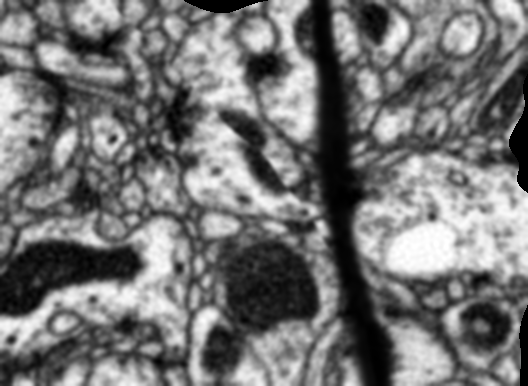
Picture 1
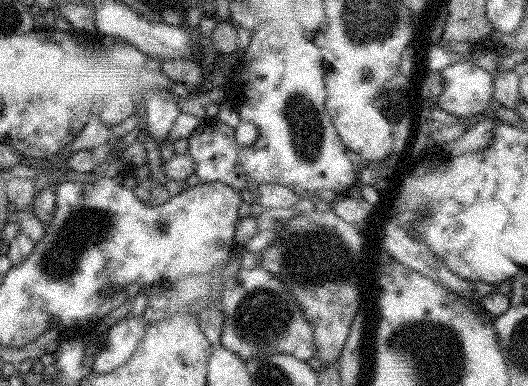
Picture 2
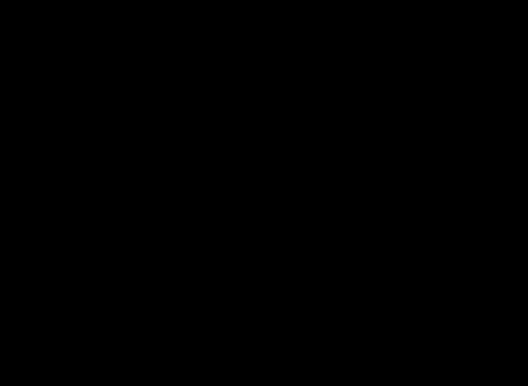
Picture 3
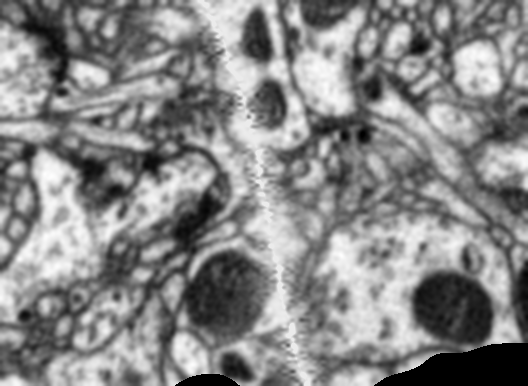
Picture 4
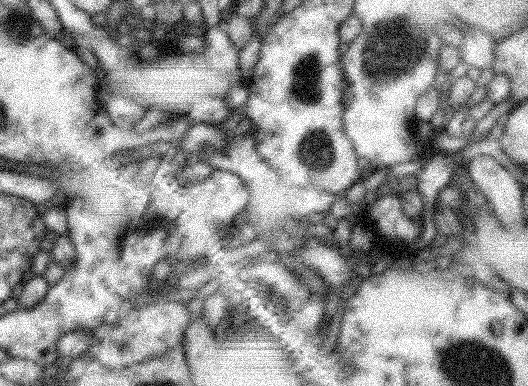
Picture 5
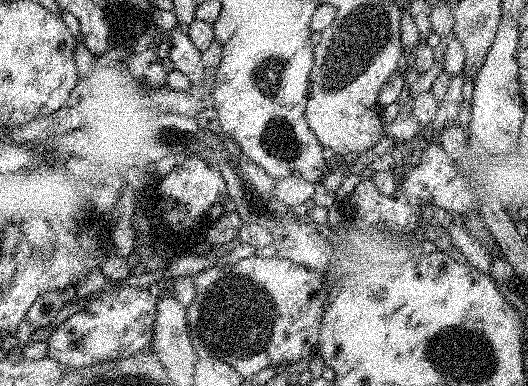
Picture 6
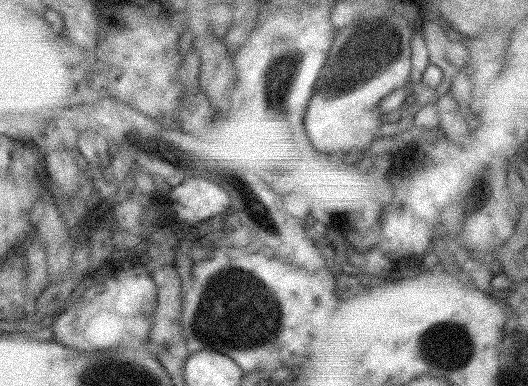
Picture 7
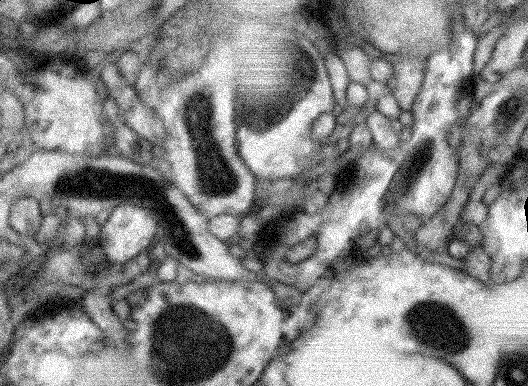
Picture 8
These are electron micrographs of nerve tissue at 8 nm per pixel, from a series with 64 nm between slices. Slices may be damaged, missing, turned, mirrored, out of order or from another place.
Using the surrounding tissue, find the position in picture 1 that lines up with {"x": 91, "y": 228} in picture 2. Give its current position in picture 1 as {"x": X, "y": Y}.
{"x": 54, "y": 266}

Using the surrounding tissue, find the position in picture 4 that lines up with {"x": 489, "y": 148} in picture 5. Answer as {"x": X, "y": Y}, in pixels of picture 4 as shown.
{"x": 440, "y": 90}

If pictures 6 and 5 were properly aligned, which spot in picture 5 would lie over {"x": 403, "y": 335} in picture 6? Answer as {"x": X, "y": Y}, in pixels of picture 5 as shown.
{"x": 426, "y": 343}

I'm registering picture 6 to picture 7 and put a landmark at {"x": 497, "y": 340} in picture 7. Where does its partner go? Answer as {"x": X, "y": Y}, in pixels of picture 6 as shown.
{"x": 523, "y": 351}

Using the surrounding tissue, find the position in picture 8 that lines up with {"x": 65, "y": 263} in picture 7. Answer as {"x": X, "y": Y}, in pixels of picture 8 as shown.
{"x": 2, "y": 308}

